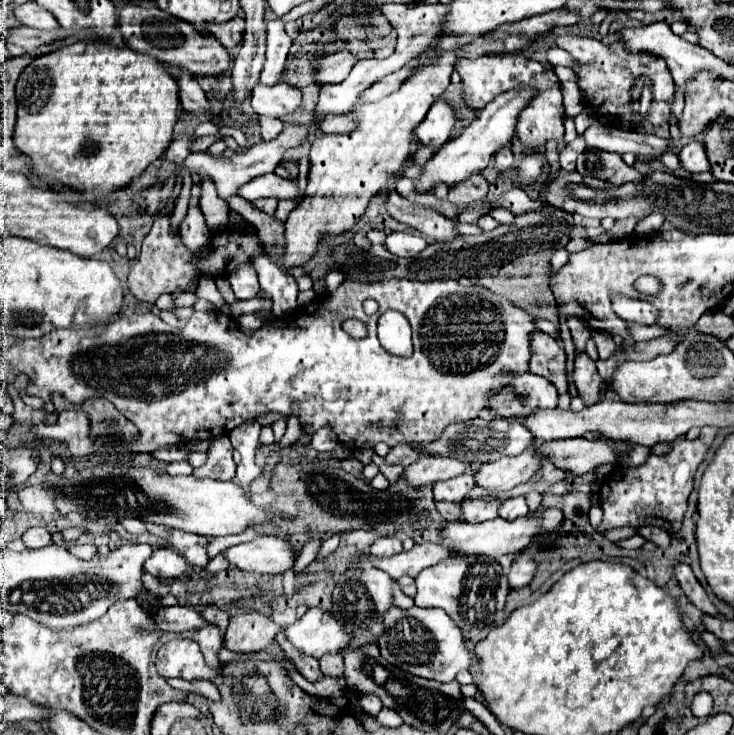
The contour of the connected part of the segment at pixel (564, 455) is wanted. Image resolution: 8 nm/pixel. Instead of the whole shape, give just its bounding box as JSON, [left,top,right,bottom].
[537,438,617,474]

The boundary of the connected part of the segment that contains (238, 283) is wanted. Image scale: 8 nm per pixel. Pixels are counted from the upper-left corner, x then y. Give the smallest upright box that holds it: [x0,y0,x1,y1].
[229,262,259,300]

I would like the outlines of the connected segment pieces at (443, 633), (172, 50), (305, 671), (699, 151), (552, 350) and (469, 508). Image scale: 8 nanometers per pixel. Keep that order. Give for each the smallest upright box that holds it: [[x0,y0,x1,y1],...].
[[377,606,475,682],[119,4,231,76],[275,630,323,682],[679,140,711,172],[531,332,567,394],[459,500,501,522]]

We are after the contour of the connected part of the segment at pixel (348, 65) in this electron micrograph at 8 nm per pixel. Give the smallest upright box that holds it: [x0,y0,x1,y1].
[313,52,355,86]

